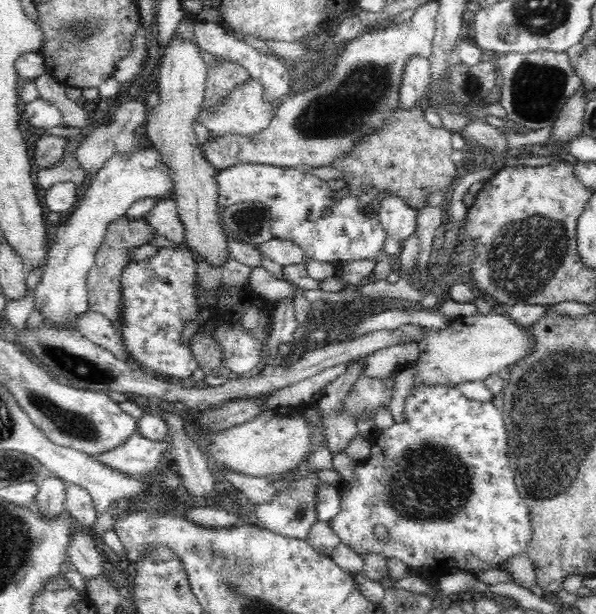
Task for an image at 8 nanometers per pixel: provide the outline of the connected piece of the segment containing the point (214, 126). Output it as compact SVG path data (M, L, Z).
M250 77L246 83L238 85L232 93L228 93L222 105L214 107L212 111L202 108L196 120L208 129L210 138L228 134L253 136L270 125L272 118L276 115L277 107L278 101L265 101L262 84Z

